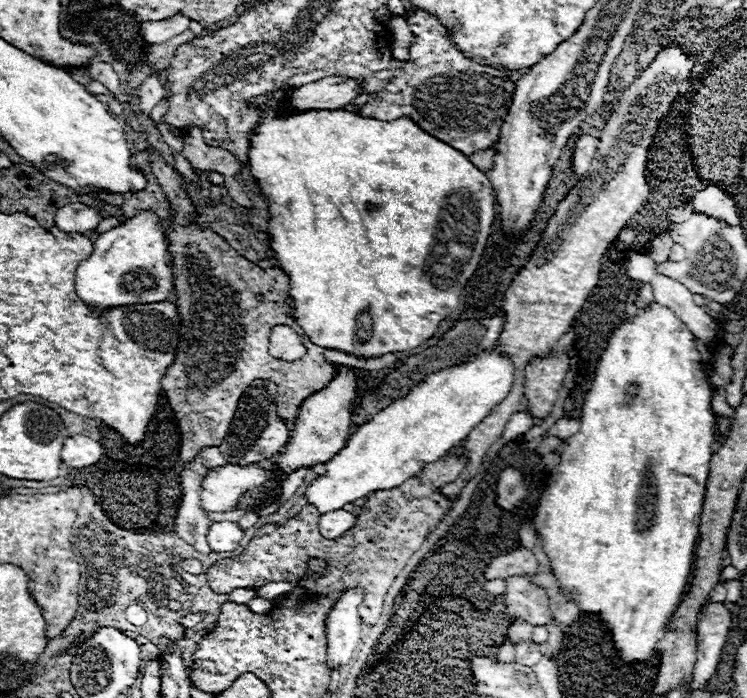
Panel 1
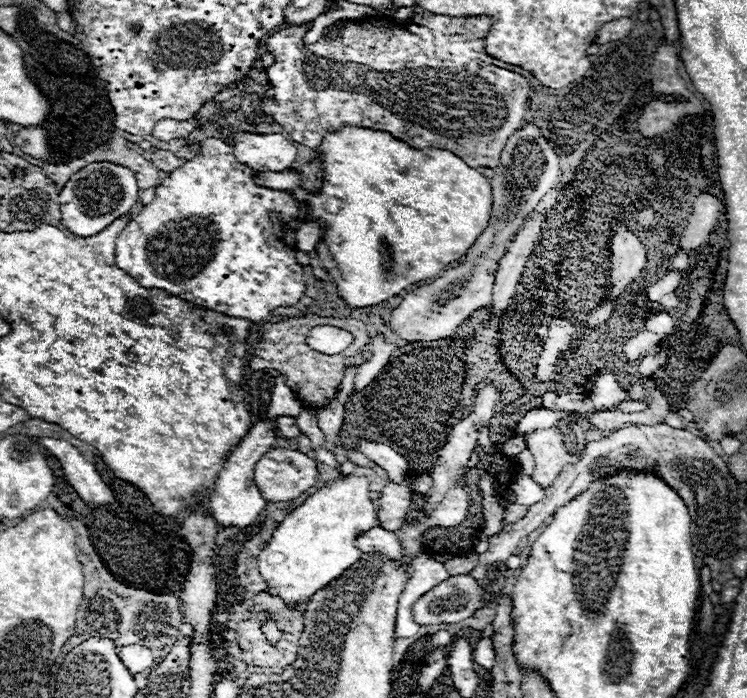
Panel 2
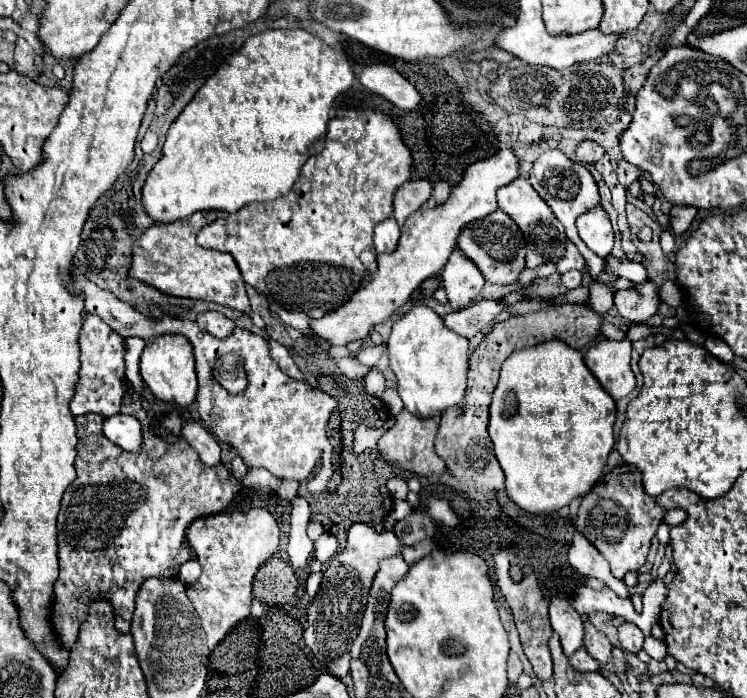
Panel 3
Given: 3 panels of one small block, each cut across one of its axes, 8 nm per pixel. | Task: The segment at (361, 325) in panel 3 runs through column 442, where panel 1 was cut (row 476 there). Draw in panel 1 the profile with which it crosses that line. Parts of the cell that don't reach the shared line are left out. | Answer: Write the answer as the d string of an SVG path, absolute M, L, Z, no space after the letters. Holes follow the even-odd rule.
M226 464L226 466L218 466L212 472L208 472L200 484L200 508L204 508L206 512L230 512L232 508L236 508L240 504L240 508L248 508L248 506L260 506L266 500L266 492L264 492L264 484L268 482L268 472L262 470L256 464L248 464L248 466L236 466L236 464Z

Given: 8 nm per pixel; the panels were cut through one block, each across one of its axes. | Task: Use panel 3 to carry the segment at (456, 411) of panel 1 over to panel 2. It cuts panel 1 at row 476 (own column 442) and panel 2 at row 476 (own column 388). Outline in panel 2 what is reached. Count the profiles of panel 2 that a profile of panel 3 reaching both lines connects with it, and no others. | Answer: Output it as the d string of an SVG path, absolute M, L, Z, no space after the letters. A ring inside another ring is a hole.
M340 470L338 474L338 480L318 488L302 506L292 510L284 522L280 522L272 540L258 556L260 576L268 582L266 592L280 596L288 604L296 604L300 610L306 608L306 602L314 592L360 560L362 552L354 546L356 536L378 526L376 508L368 498L368 478L346 476Z

